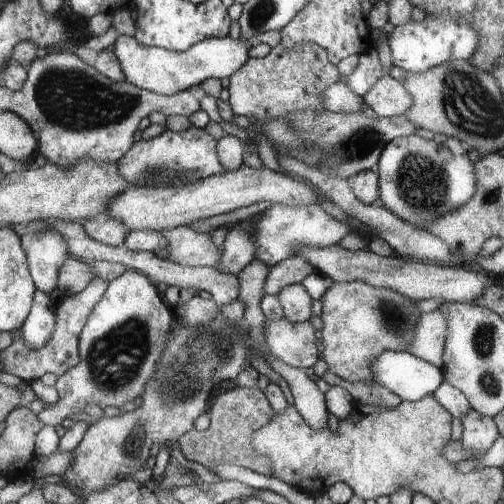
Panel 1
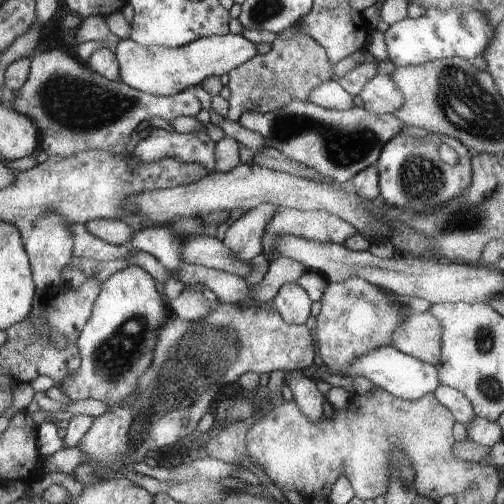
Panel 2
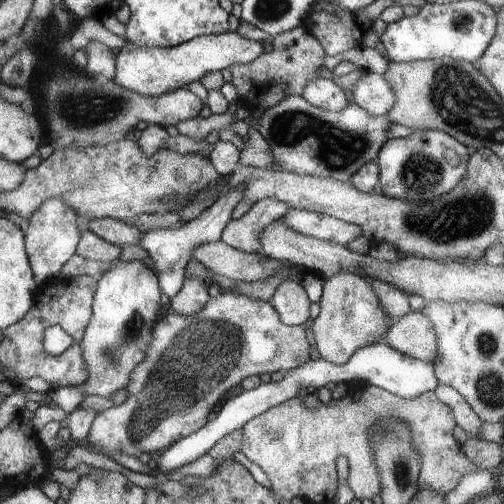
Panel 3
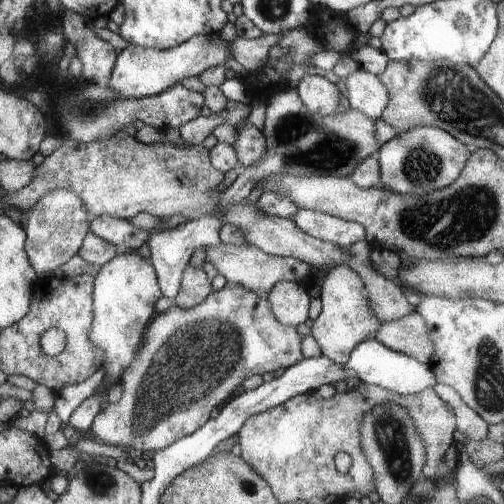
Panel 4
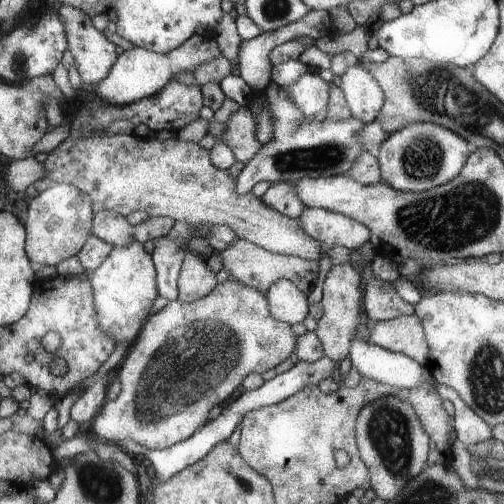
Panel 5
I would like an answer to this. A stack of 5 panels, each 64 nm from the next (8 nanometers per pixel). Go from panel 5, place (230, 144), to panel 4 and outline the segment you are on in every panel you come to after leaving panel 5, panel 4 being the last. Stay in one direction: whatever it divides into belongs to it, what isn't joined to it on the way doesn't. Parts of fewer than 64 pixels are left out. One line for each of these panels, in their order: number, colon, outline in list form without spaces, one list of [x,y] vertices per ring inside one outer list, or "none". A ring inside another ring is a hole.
4: [[[247,116],[241,118],[233,126],[233,130],[235,130],[235,140],[231,148],[233,152],[237,152],[237,162],[243,164],[245,168],[253,164],[265,152],[265,136],[247,120]]]

